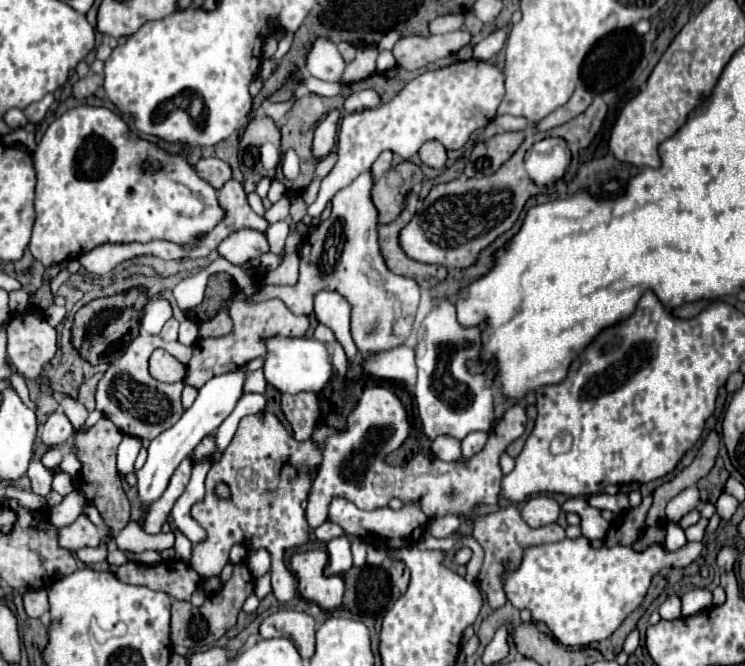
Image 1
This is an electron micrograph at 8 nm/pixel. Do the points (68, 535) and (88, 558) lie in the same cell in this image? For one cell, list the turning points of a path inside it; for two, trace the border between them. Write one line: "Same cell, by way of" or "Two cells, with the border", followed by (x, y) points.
Two cells, with the border (74, 553), (77, 550), (79, 550), (79, 548), (84, 548), (85, 546), (98, 546), (99, 544), (102, 544), (106, 541), (107, 544), (111, 544)

